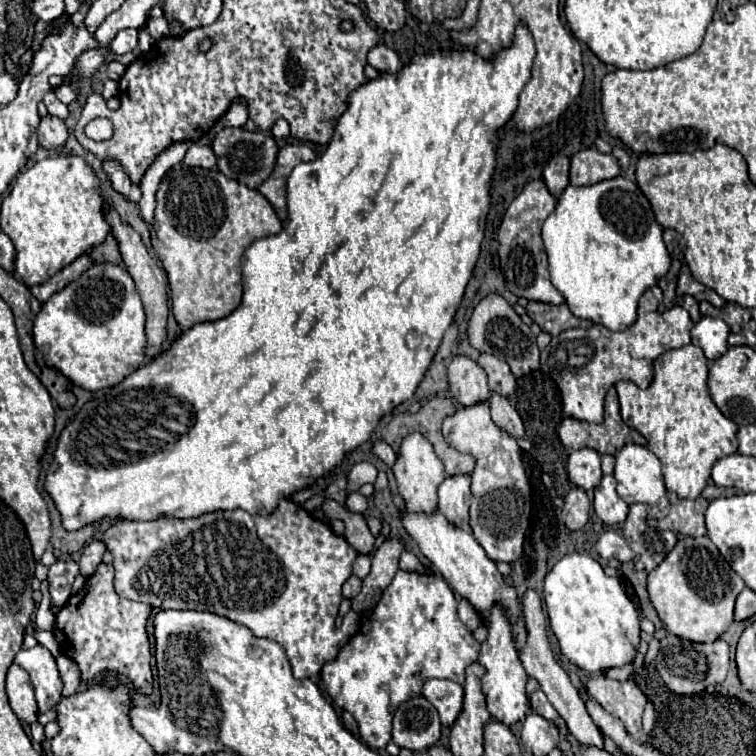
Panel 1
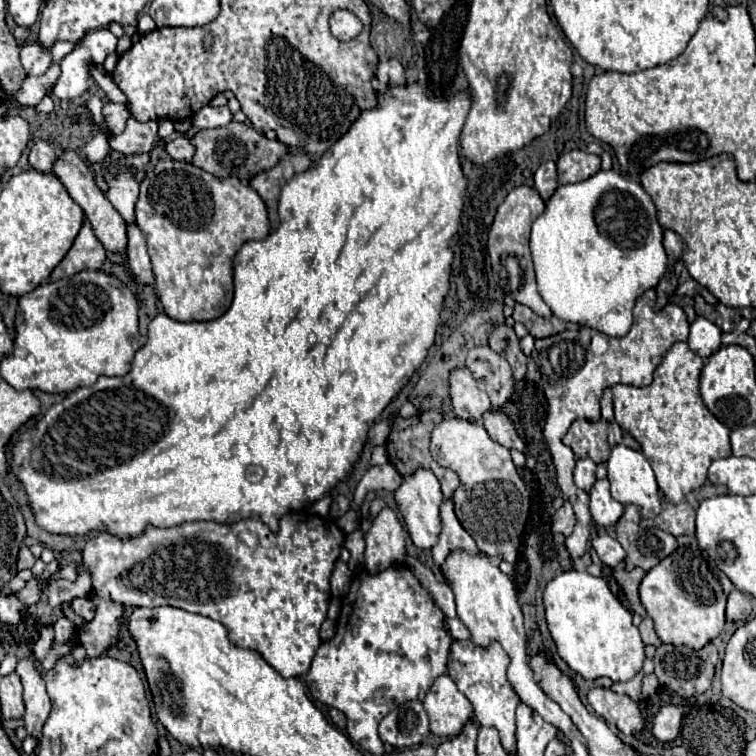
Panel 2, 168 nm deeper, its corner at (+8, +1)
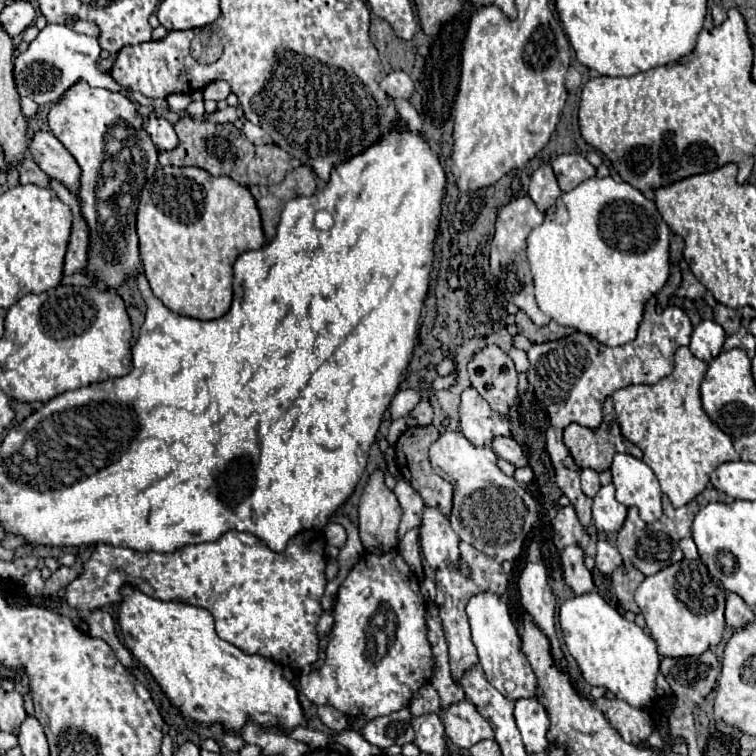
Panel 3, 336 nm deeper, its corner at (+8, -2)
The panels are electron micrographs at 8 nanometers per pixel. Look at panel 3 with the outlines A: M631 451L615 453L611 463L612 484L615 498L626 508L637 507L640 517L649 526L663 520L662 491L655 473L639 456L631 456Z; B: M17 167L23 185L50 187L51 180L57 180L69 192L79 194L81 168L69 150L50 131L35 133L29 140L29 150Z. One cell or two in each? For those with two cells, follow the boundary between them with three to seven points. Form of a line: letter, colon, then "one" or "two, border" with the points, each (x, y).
A: one
B: two, border (29, 149), (34, 161), (51, 179)

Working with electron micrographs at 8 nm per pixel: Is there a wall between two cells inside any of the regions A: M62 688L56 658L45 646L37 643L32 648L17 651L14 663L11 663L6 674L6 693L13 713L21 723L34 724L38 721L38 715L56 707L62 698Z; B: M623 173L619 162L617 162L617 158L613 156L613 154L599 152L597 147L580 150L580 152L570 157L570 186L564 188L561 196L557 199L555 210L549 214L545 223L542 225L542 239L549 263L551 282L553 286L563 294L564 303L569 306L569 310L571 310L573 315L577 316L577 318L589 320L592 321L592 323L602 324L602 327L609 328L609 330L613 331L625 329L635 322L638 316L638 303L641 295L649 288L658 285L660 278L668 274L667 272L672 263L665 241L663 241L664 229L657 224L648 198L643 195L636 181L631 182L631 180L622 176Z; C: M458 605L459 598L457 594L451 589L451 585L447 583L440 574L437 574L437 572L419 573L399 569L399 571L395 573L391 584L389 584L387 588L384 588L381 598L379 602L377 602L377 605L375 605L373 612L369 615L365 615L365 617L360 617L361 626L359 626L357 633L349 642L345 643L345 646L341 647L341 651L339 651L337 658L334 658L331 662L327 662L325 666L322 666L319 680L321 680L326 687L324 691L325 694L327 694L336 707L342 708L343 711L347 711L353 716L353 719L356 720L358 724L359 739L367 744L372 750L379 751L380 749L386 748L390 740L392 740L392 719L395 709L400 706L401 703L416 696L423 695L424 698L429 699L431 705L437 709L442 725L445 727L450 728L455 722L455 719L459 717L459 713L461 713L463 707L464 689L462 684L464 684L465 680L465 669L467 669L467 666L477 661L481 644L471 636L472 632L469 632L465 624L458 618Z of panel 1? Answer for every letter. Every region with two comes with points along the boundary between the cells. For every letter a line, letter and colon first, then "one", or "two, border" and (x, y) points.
A: two, border (14, 663), (18, 664), (28, 674), (33, 686), (33, 697), (36, 700), (40, 714)
B: two, border (621, 176), (617, 175), (608, 179), (602, 179), (588, 185), (570, 185)
C: two, border (461, 685), (452, 679), (427, 677), (422, 682), (422, 694)

